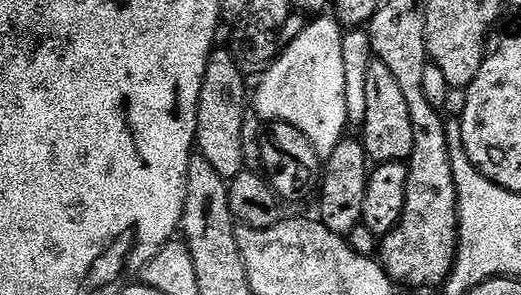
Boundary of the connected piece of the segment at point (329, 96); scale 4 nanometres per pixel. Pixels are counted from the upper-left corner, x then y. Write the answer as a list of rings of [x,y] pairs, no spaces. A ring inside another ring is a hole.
[[[318,17],[307,22],[300,37],[281,48],[278,58],[261,72],[257,80],[258,92],[252,95],[253,110],[258,112],[263,121],[287,123],[300,129],[322,161],[332,157],[332,149],[340,145],[350,123],[348,101],[344,93],[341,48],[344,28],[337,18],[324,18]]]

